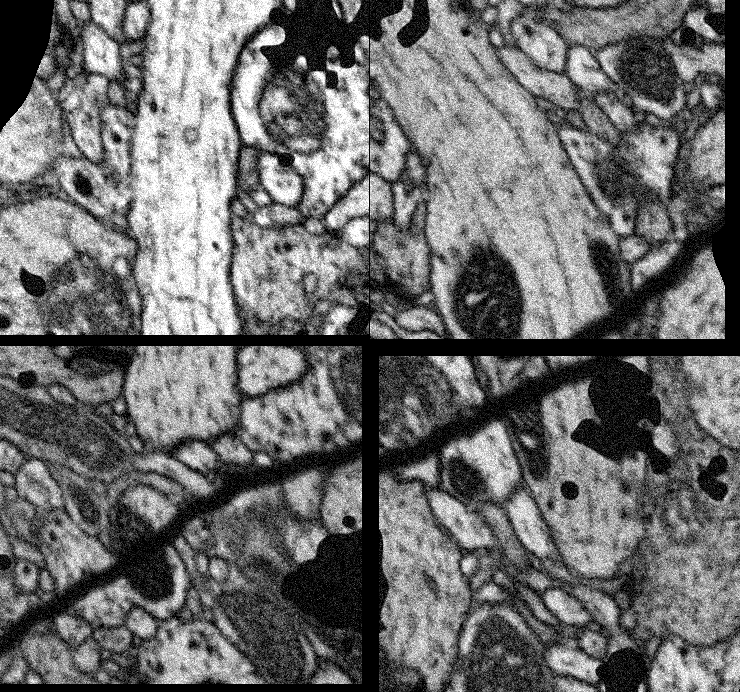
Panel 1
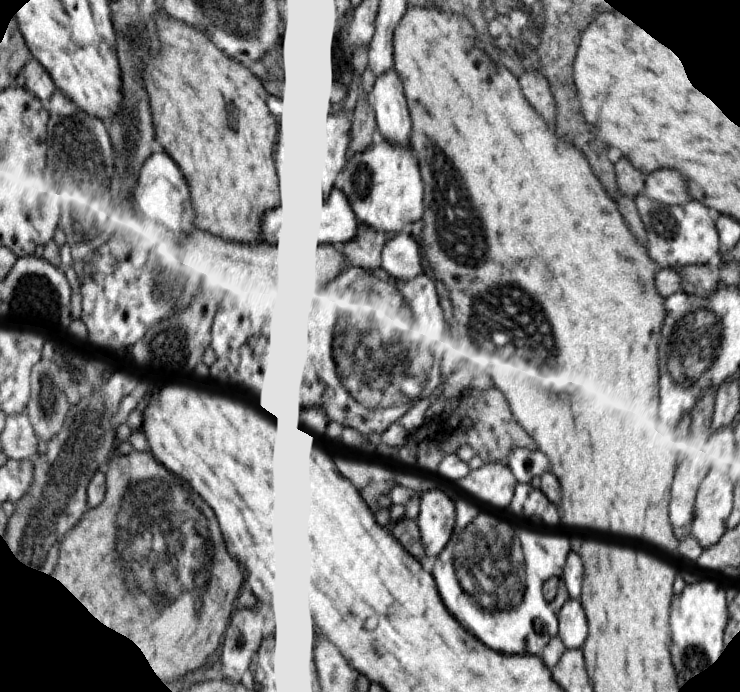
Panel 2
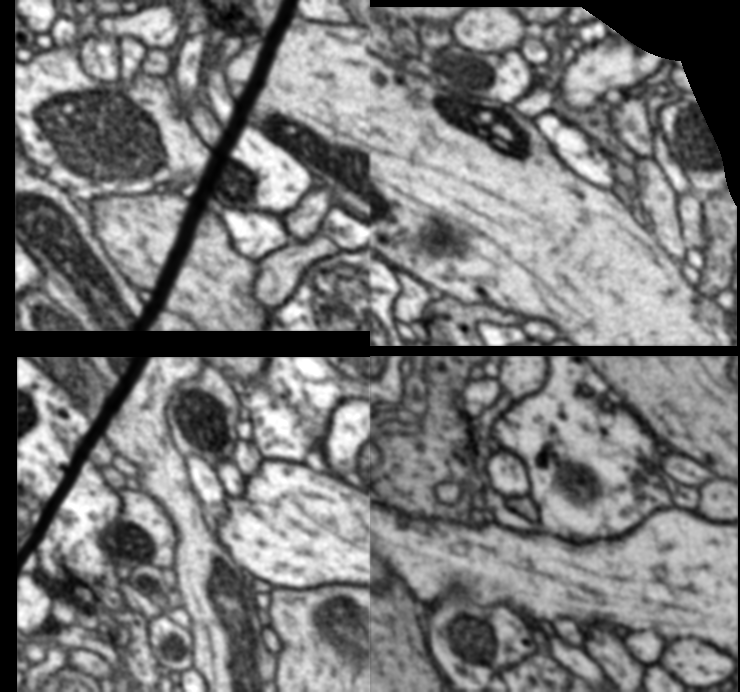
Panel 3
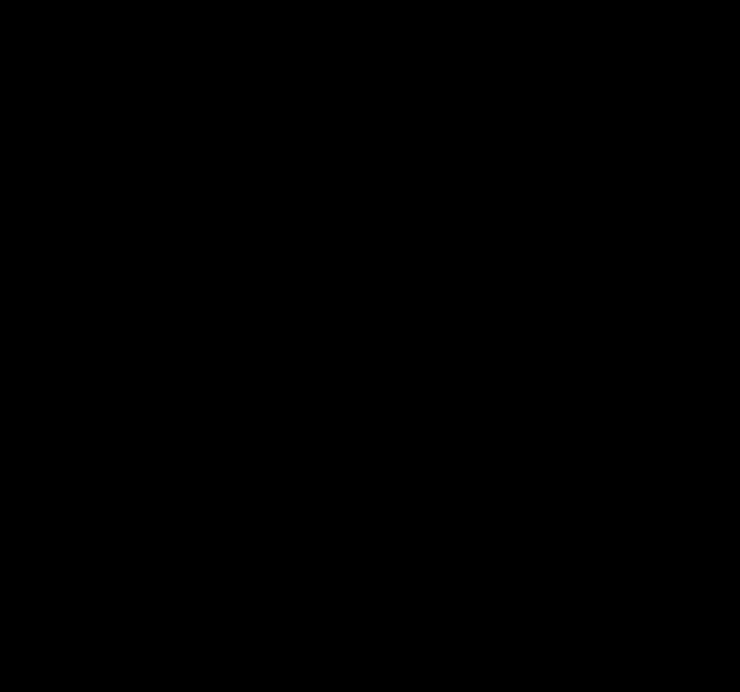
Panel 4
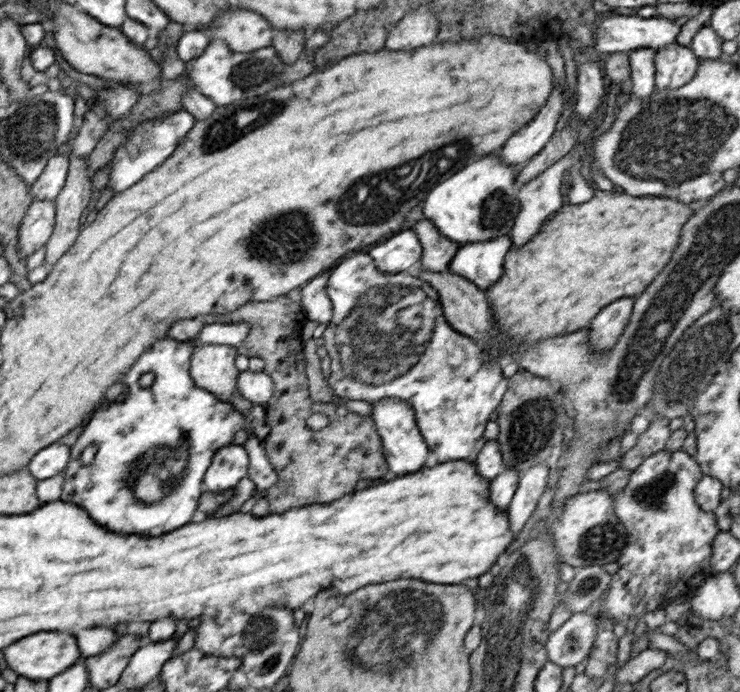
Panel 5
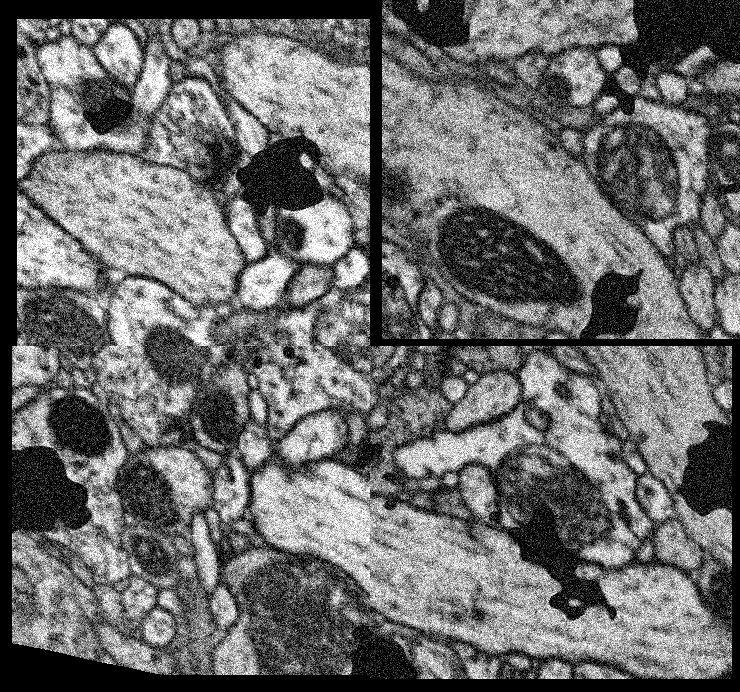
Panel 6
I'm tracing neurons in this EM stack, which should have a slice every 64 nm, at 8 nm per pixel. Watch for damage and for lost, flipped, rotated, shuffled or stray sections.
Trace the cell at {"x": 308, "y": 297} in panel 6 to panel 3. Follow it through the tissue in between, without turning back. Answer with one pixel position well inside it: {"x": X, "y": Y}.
{"x": 303, "y": 222}

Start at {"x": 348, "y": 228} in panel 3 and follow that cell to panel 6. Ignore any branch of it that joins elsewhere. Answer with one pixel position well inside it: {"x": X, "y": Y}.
{"x": 352, "y": 272}

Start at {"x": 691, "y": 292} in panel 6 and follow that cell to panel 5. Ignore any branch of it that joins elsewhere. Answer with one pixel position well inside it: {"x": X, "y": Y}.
{"x": 70, "y": 200}

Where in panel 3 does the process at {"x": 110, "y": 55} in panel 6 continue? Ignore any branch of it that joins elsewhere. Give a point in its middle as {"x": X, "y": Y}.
{"x": 101, "y": 55}

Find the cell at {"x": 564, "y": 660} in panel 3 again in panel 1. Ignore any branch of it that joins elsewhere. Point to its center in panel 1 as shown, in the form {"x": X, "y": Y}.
{"x": 101, "y": 53}

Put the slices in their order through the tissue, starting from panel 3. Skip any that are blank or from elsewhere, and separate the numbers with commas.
3, 5, 1, 2, 6

